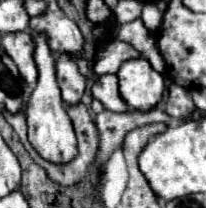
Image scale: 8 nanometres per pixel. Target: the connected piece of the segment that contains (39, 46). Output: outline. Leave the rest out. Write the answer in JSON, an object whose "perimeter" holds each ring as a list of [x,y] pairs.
{"perimeter":[[[44,33],[32,35],[34,39],[34,63],[38,67],[38,85],[26,105],[28,111],[28,139],[30,145],[46,159],[52,163],[68,163],[76,157],[76,135],[72,129],[72,121],[68,119],[64,111],[64,103],[60,97],[60,89],[56,83],[56,59],[54,53],[48,47],[48,39]]]}

